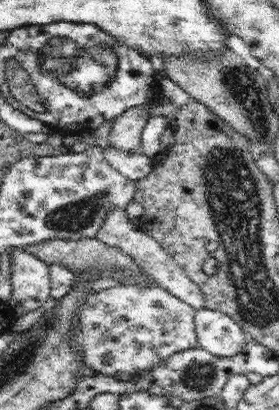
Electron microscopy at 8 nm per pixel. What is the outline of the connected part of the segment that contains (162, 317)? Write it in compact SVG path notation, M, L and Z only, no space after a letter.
M119 284L99 293L89 293L78 307L78 326L72 337L72 345L81 352L83 362L95 371L116 377L117 373L141 375L157 367L161 361L181 351L197 348L197 334L194 326L195 309L175 295L169 294L157 284L137 286Z

